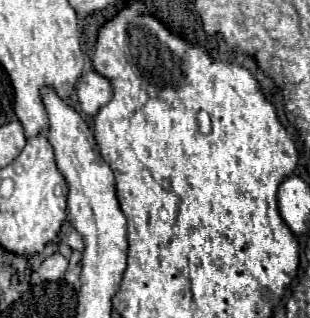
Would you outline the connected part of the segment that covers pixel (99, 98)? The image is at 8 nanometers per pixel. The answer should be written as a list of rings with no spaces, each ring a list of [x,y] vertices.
[[[88,70],[78,80],[78,100],[84,114],[96,116],[98,110],[110,102],[112,98],[112,82],[98,74],[96,70]]]

